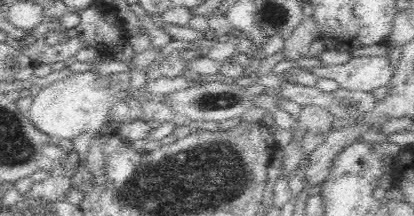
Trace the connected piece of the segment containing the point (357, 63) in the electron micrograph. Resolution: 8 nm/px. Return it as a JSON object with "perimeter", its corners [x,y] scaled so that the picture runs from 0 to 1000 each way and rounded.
{"perimeter":[[[884,250],[843,264],[826,296],[754,306],[742,329],[771,366],[812,370],[833,417],[896,431],[901,412],[930,398],[949,347],[954,324],[942,278],[932,250]]]}

